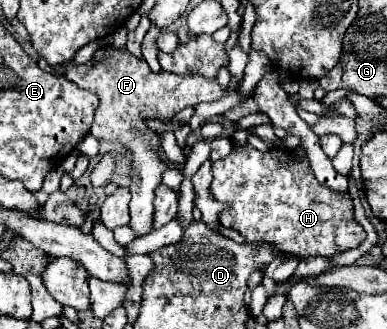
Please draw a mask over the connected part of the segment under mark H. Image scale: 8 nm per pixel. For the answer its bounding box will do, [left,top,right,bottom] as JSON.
[212,145,366,257]

